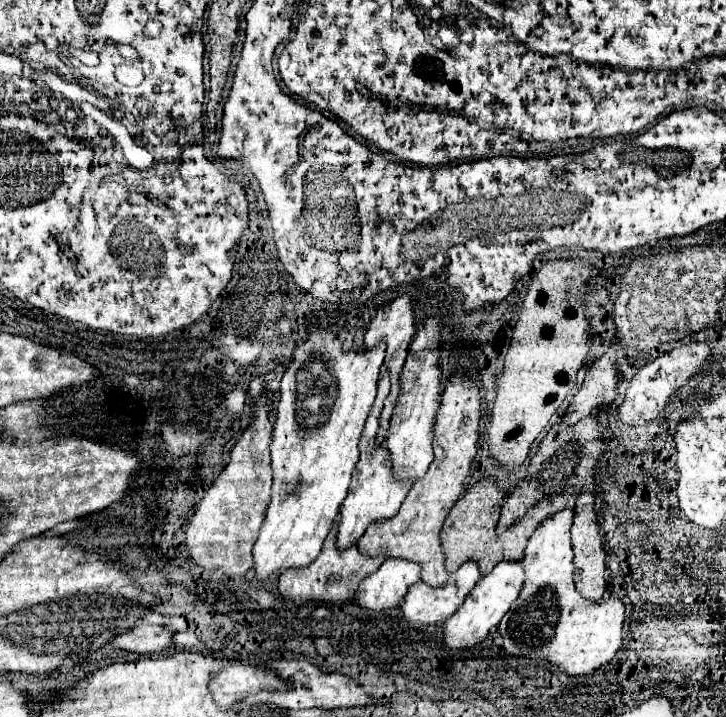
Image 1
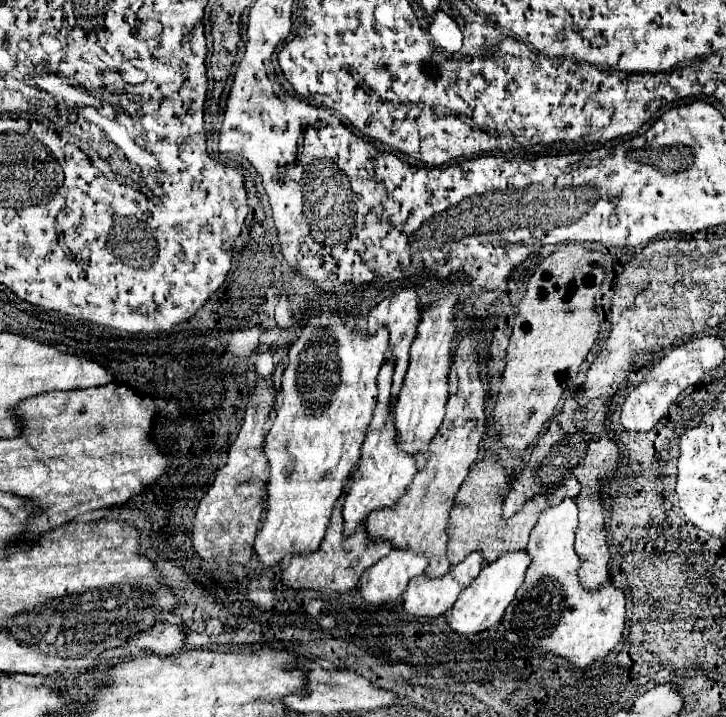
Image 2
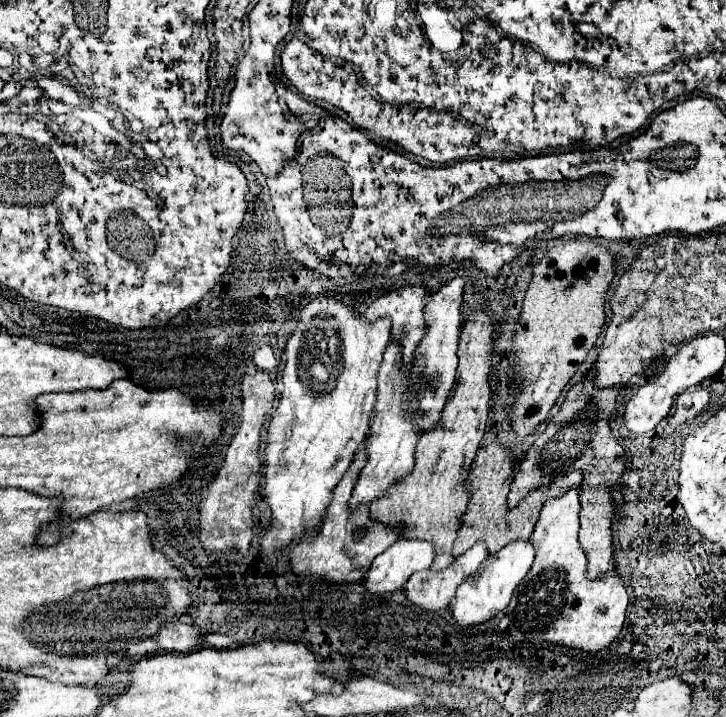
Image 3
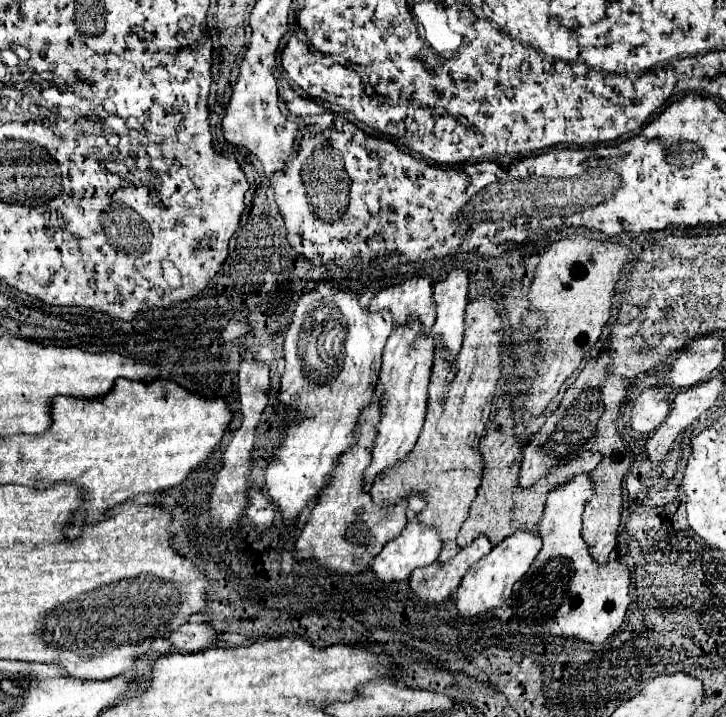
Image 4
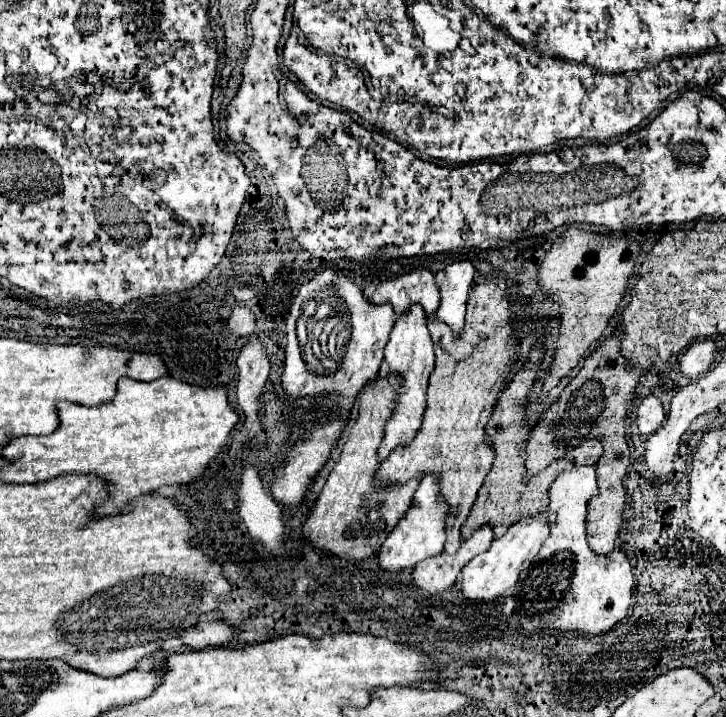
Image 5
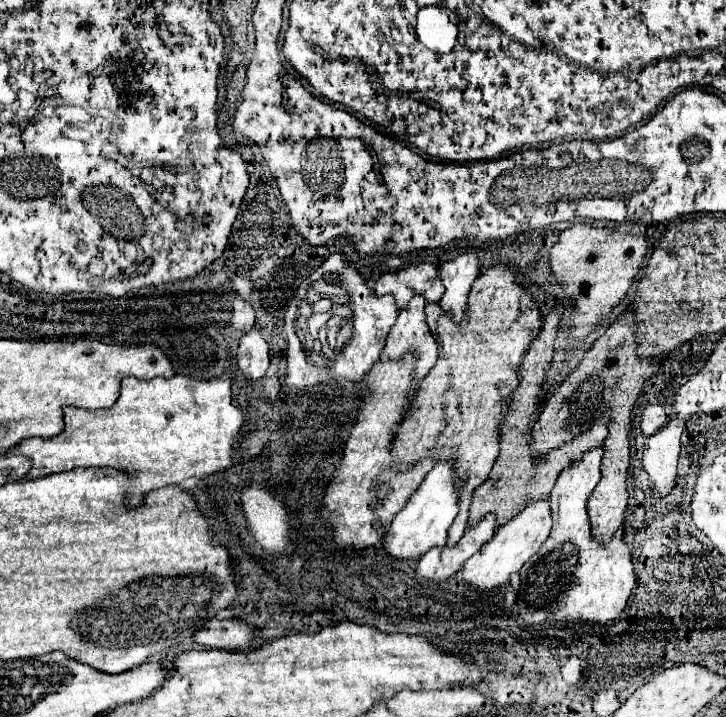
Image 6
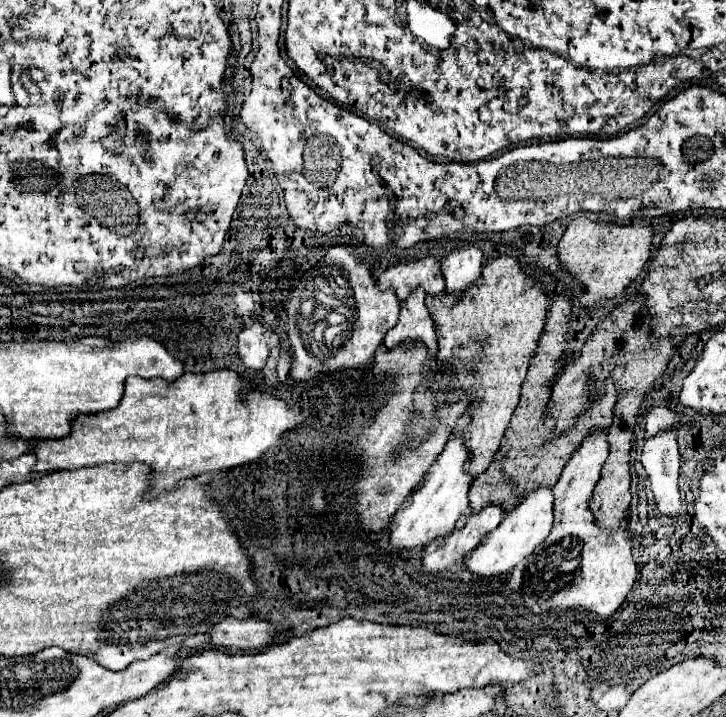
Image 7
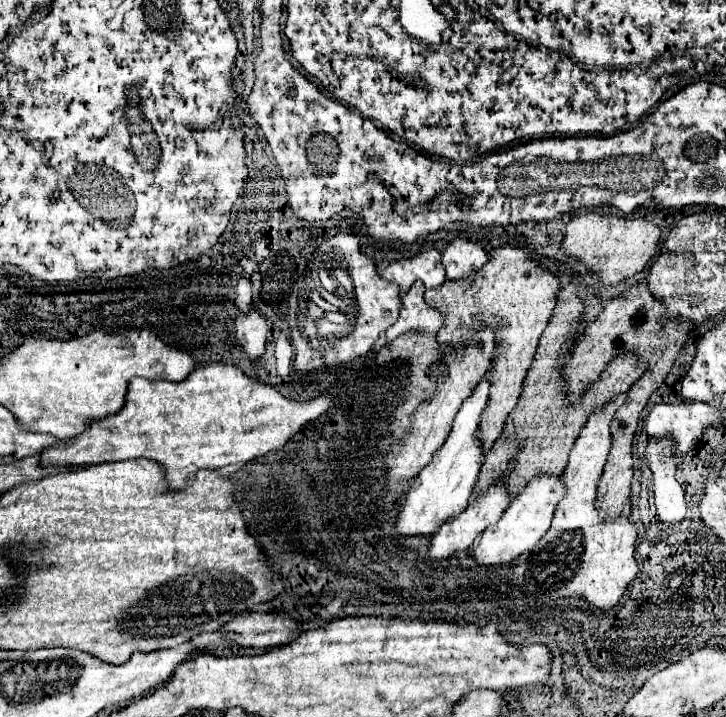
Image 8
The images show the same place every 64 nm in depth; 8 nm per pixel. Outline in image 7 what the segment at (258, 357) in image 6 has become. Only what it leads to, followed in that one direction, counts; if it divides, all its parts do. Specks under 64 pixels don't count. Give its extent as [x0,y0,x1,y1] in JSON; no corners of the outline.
[238,318,268,370]

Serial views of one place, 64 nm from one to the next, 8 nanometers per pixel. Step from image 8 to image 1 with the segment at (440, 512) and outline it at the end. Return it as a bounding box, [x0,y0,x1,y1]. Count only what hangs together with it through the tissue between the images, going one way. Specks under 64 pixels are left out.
[356,558,420,610]

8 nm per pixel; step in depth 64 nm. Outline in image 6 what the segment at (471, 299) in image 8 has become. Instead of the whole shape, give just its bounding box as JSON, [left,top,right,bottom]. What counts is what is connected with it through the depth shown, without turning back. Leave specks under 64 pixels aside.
[392,264,542,544]

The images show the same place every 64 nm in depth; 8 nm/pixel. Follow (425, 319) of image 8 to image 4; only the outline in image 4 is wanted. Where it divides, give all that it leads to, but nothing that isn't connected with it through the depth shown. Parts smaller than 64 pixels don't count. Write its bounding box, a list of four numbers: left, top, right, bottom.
[364,324,434,490]

